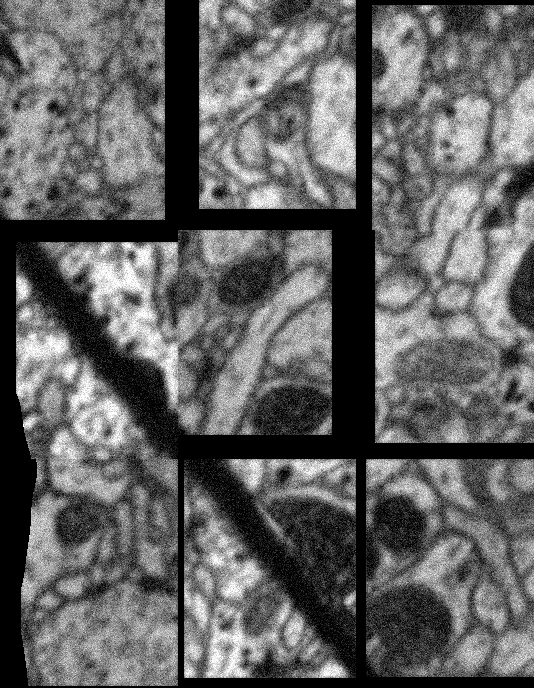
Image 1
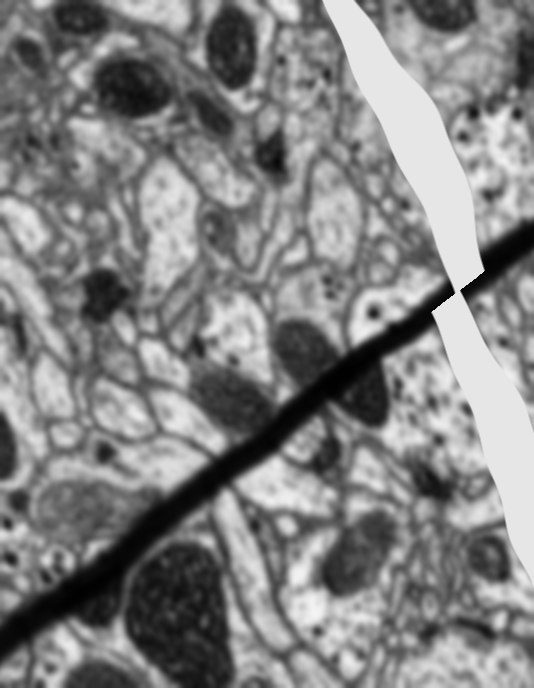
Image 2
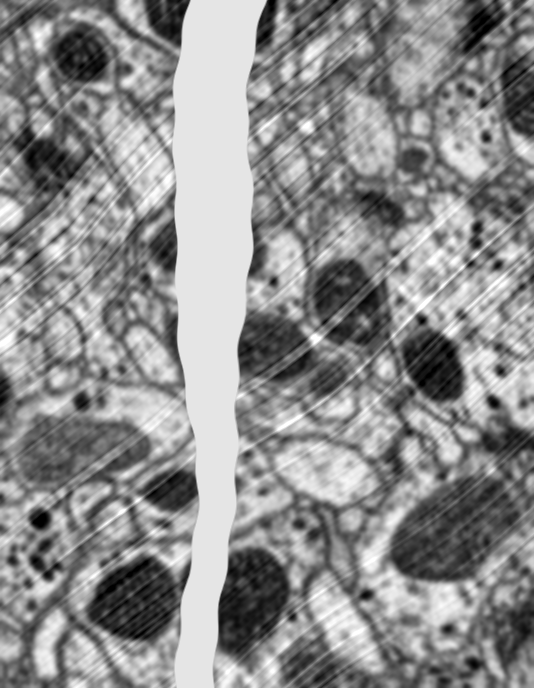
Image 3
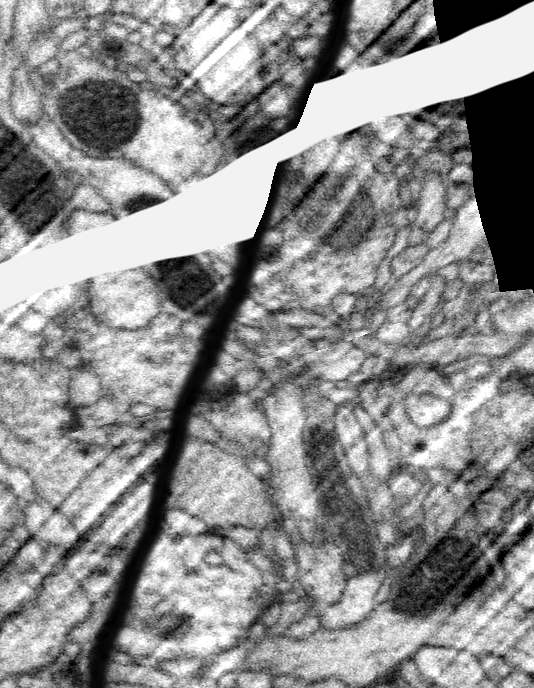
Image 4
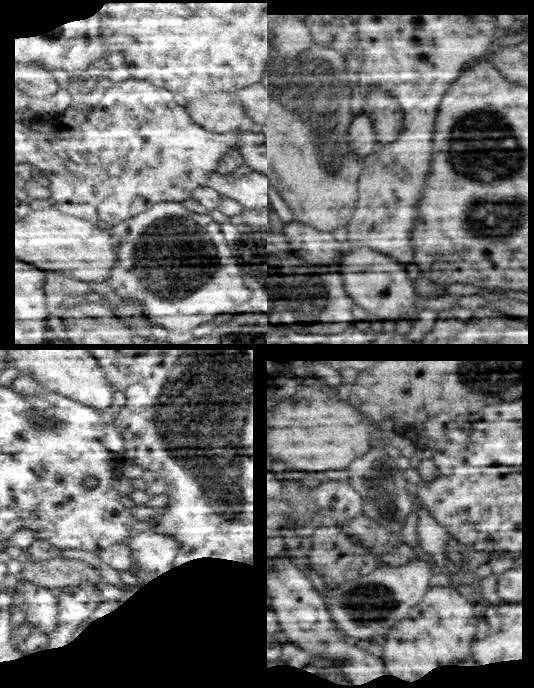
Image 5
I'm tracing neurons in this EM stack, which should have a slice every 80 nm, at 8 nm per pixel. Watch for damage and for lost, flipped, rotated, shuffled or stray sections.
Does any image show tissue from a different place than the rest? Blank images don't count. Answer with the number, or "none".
4

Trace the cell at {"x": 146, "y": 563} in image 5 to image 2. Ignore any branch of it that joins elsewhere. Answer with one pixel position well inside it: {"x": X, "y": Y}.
{"x": 463, "y": 515}

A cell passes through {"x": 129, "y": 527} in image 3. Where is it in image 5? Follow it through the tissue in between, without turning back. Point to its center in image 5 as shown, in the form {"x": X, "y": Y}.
{"x": 387, "y": 113}

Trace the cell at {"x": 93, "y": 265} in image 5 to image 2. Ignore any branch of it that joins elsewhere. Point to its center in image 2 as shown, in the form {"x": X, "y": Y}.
{"x": 168, "y": 203}

